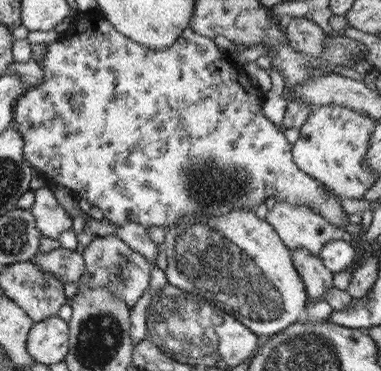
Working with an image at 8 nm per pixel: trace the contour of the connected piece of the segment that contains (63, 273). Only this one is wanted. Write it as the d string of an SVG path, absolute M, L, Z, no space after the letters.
M59 248L48 253L38 252L29 261L63 284L79 283L85 275L85 261L82 261L82 255L75 250Z

